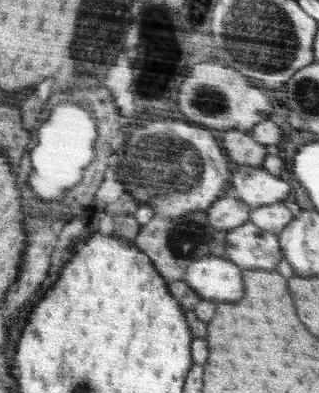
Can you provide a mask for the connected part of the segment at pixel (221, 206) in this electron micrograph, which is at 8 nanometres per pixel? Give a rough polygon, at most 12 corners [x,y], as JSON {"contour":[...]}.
{"contour":[[230,193],[206,213],[213,230],[247,222],[252,209]]}

